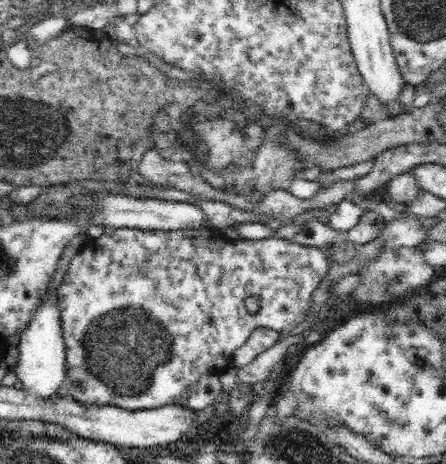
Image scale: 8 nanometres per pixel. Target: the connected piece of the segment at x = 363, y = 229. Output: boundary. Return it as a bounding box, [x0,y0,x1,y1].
[341,207,387,245]

